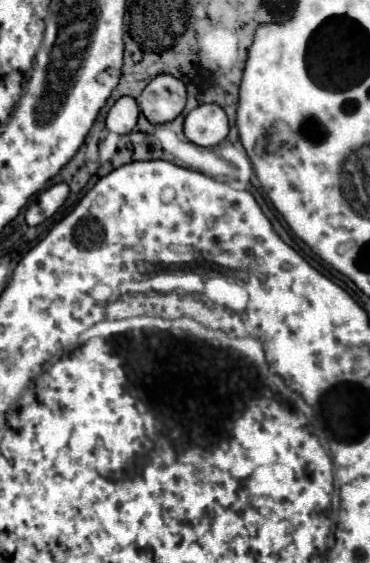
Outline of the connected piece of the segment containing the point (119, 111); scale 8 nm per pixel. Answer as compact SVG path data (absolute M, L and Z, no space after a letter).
M122 96L106 116L106 128L116 134L130 134L138 120L138 104L130 96Z

